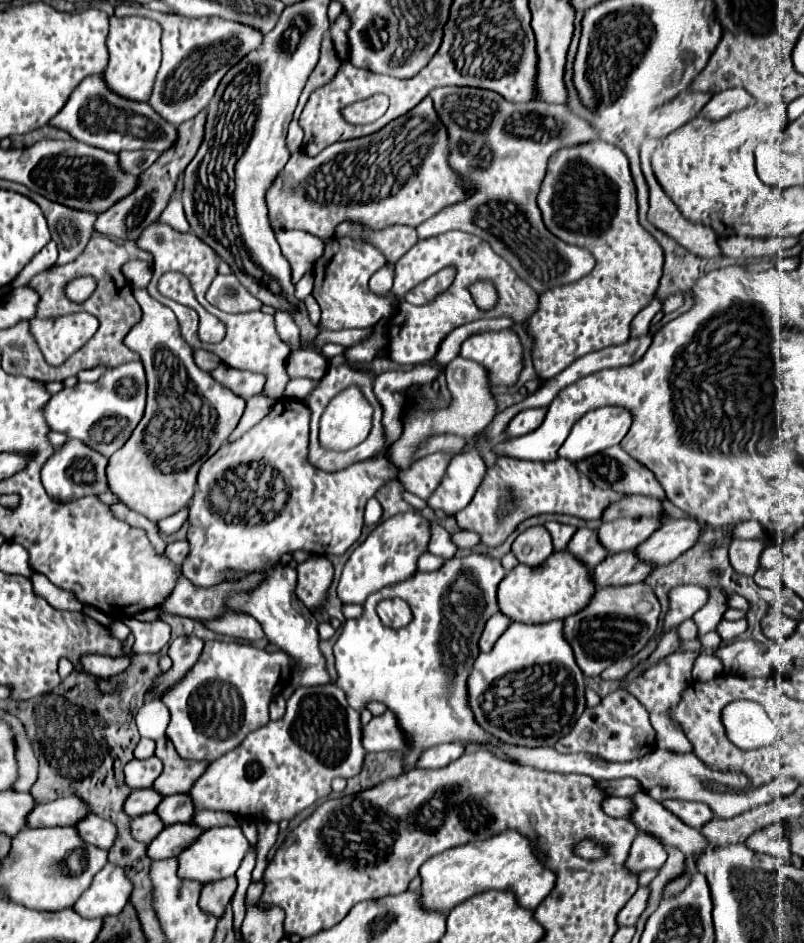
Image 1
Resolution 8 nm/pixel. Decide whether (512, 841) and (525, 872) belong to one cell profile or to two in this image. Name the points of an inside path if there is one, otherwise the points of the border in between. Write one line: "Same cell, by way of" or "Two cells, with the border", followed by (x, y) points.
Same cell, by way of (515, 852), (523, 863)

